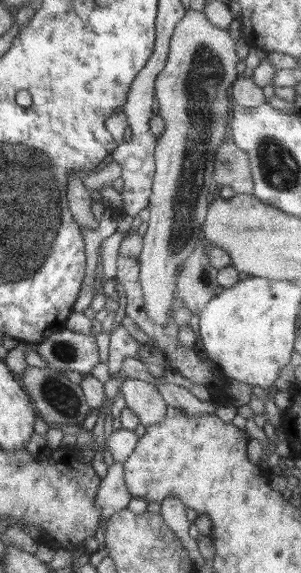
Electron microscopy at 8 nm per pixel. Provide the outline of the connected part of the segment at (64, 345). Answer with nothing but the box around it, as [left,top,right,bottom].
[35,329,100,375]

